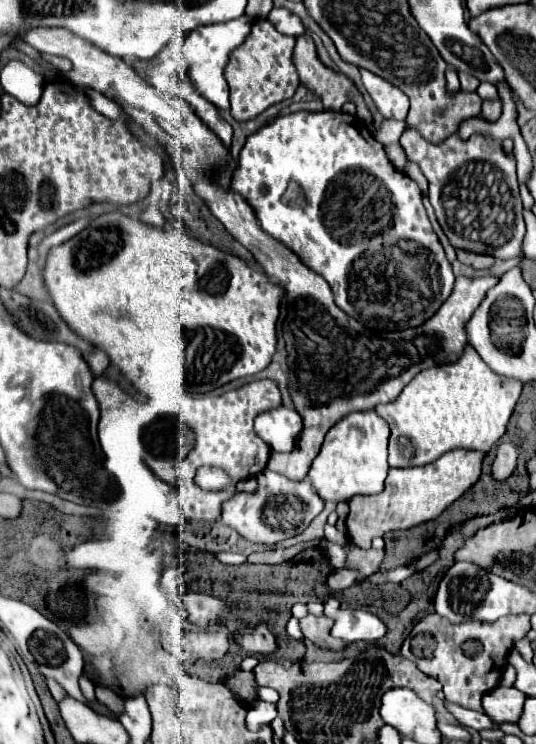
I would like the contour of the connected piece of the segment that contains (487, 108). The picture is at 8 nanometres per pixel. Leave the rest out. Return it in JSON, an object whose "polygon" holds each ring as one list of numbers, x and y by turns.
{"polygon":[[484,102,484,104,482,104,482,118,488,120,488,122,496,122,496,120,500,118,500,110,502,110,500,104]]}

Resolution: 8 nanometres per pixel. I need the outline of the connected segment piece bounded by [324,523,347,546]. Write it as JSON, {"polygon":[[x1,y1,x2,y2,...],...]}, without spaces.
{"polygon":[[326,524,324,528,325,539,343,546,346,542,346,536,340,532,335,526]]}

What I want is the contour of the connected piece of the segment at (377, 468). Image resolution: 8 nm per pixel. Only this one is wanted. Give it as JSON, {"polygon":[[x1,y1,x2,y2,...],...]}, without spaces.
{"polygon":[[354,412,344,416,334,424,320,448,320,454,314,458,308,478,322,500,348,502,352,496,372,496,380,494,388,474,388,424,374,412]]}

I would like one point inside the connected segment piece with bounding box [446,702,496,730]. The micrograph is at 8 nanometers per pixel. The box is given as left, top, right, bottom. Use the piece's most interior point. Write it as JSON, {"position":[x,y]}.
{"position":[469,718]}

